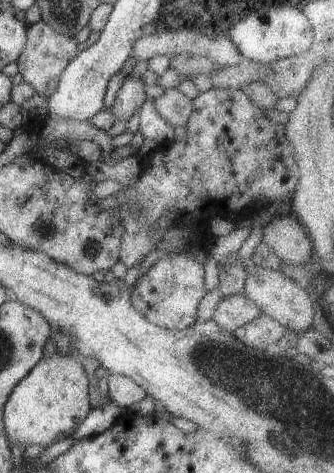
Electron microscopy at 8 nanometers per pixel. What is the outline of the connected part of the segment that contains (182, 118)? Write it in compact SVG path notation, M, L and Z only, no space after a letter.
M175 88L164 90L159 98L154 98L154 106L162 118L172 127L185 126L192 114L193 100Z

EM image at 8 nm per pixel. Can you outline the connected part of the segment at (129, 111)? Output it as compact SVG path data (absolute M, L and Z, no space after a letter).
M130 75L124 78L116 100L110 108L115 116L115 122L120 122L122 118L129 120L138 110L141 110L147 100L144 84L142 78L132 78Z

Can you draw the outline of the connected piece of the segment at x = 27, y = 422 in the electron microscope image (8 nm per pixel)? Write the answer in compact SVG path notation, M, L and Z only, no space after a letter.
M54 353L43 357L13 388L6 402L3 420L4 434L9 444L19 442L25 448L31 445L49 447L73 436L93 410L90 381L91 378L77 356Z

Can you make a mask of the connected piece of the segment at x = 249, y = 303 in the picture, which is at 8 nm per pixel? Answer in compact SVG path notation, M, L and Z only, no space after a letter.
M240 293L228 298L221 296L212 320L222 331L232 333L237 327L242 327L261 314L262 310L250 298L246 298L244 293Z

